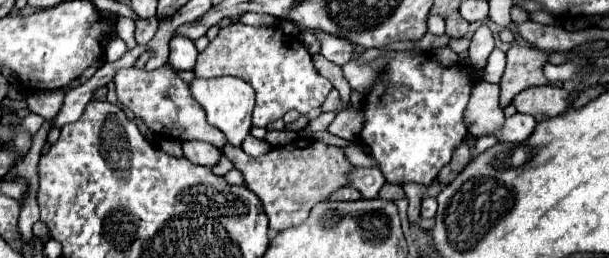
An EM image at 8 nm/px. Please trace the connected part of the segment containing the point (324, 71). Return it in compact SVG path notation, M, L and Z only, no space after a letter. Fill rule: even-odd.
M319 53L319 55L313 55L313 65L315 65L315 69L317 69L323 77L327 77L327 79L331 81L331 85L341 93L341 97L343 97L343 107L347 107L347 105L349 105L349 91L351 91L351 87L349 87L347 79L343 77L341 67L335 65L335 63L331 63L331 61L327 61L321 53Z

